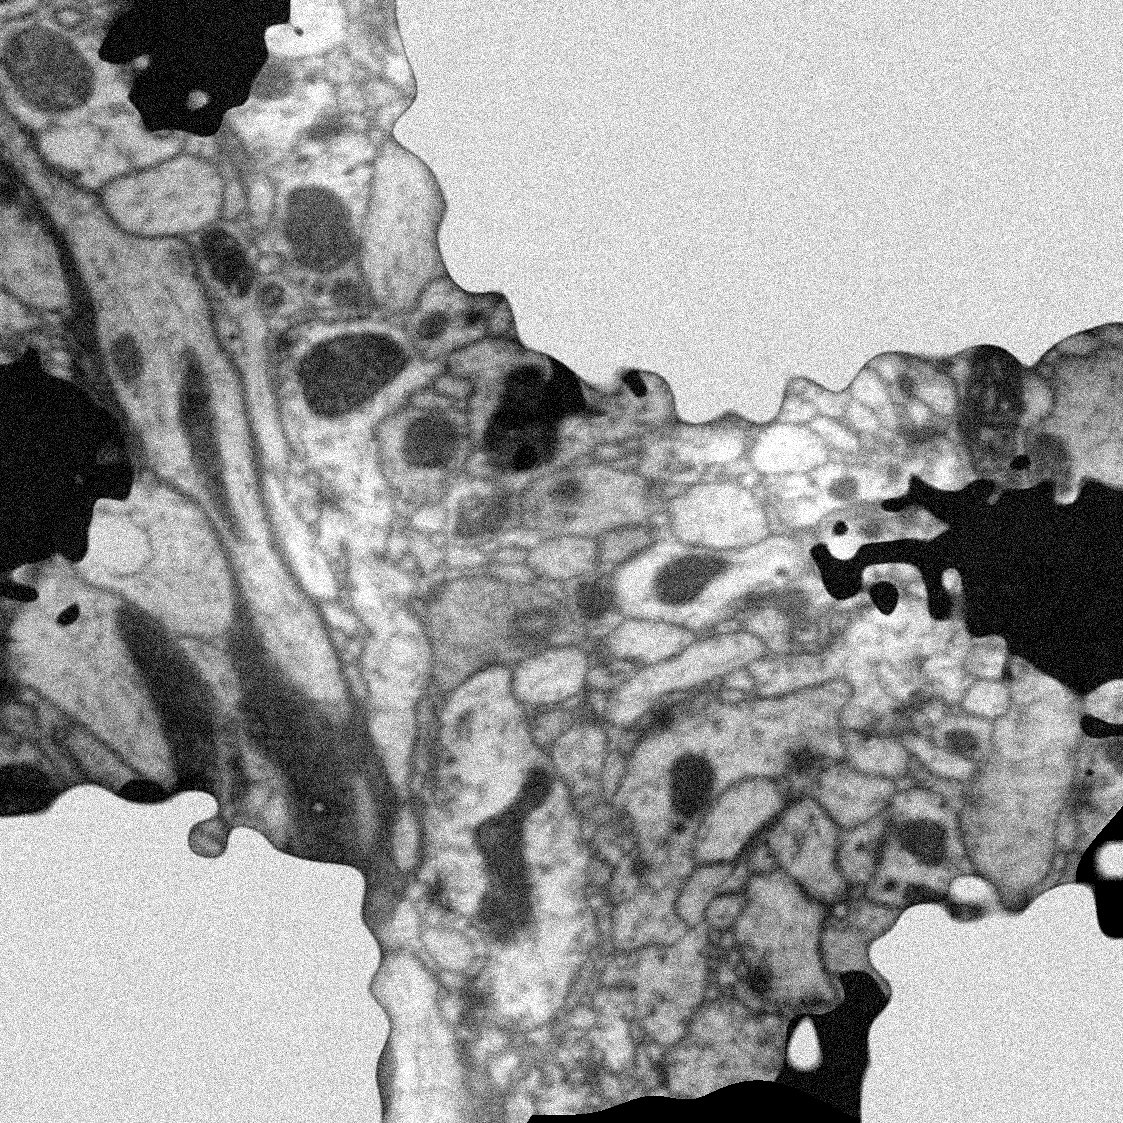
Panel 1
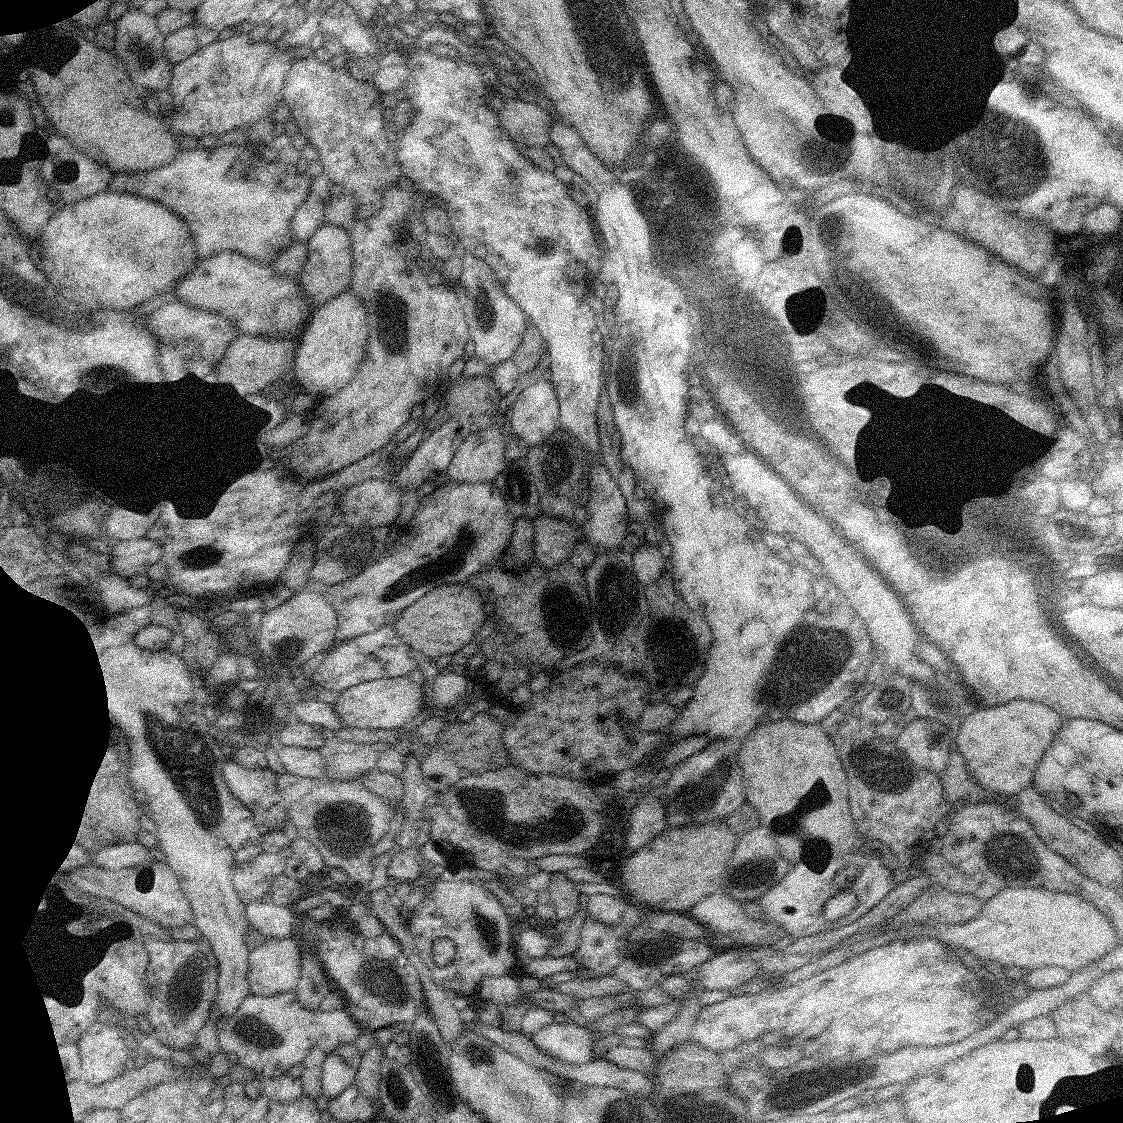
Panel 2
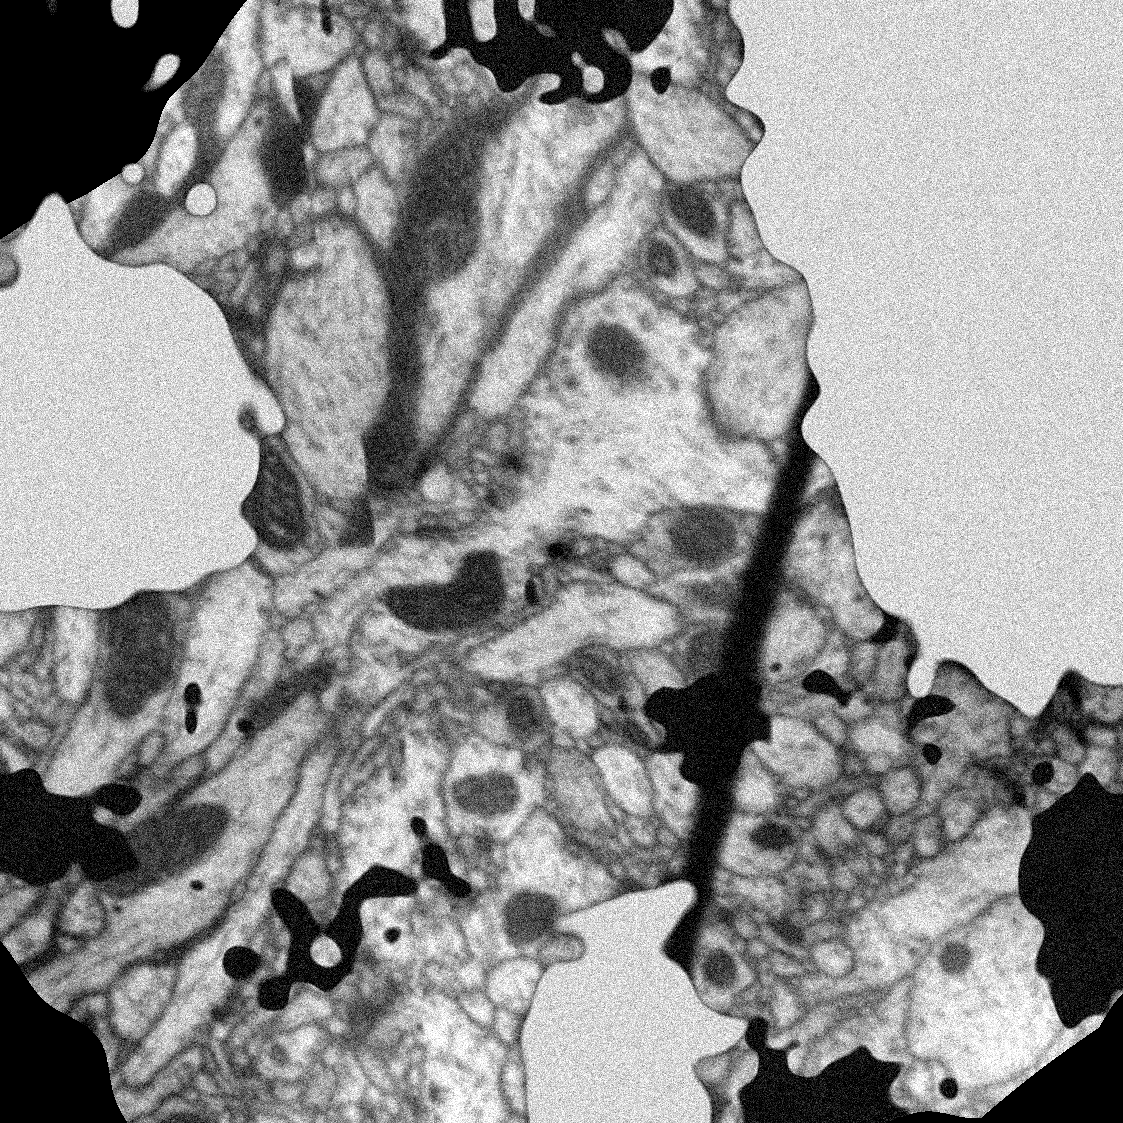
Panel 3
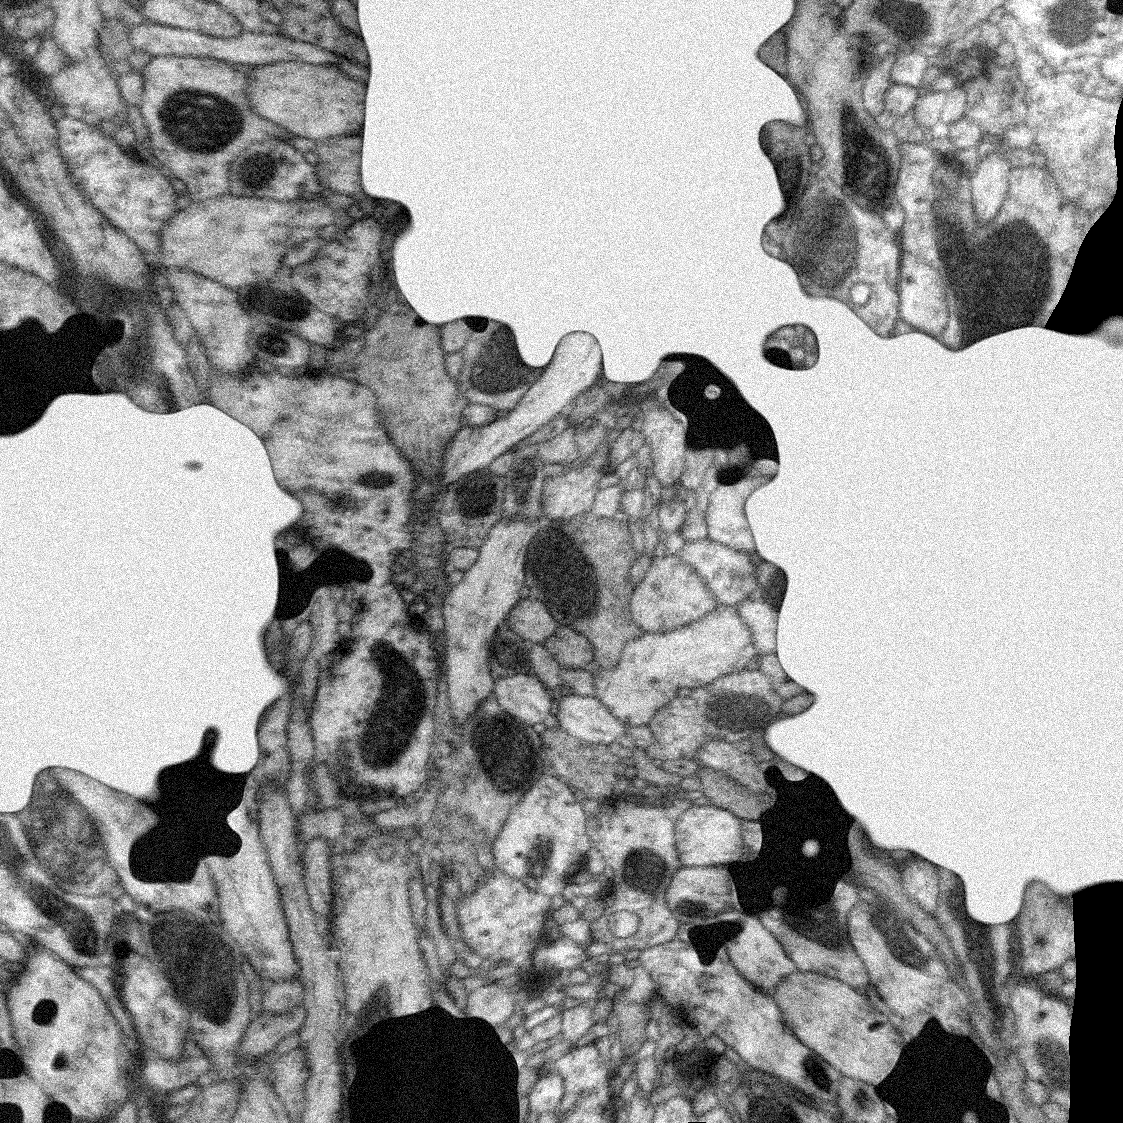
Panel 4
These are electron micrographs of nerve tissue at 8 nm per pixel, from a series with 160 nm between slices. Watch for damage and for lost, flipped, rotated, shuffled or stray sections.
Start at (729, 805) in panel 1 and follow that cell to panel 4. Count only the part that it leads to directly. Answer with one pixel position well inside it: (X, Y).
(708, 839)

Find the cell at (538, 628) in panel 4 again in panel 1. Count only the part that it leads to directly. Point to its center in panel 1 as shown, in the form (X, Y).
(559, 558)

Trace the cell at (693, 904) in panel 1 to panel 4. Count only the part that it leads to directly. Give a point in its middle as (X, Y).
(698, 891)

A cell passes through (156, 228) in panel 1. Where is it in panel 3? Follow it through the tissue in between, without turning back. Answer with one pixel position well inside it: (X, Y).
(683, 133)

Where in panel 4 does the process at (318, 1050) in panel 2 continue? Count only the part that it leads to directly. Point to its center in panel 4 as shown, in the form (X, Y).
(928, 109)

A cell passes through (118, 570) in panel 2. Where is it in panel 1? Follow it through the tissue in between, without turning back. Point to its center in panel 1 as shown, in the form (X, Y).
(986, 662)

